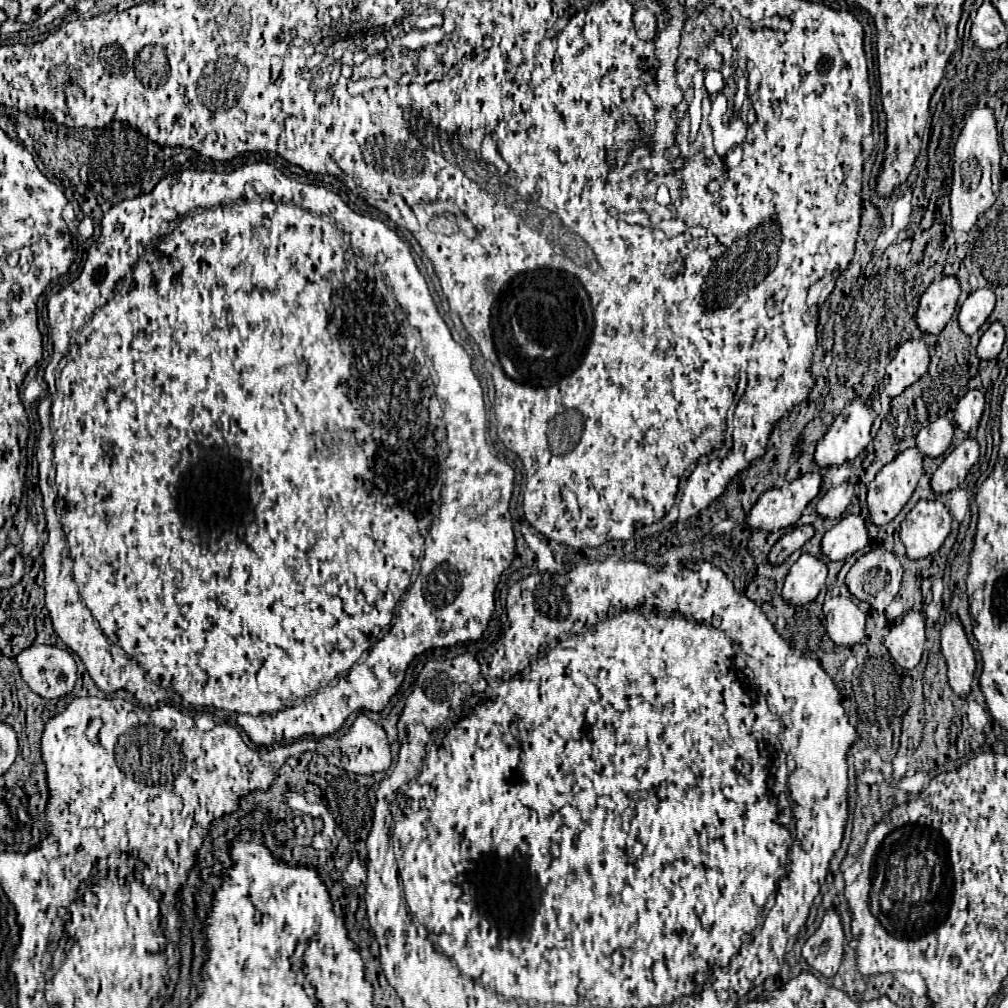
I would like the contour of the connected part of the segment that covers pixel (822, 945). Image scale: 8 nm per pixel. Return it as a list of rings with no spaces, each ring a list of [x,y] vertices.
[[[827,909],[819,929],[805,941],[803,957],[823,977],[833,977],[843,959],[843,925],[835,909]]]

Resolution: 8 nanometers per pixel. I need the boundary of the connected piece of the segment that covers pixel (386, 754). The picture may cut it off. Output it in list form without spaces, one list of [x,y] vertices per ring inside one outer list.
[[[361,713],[349,733],[337,741],[331,759],[335,767],[357,775],[387,771],[391,765],[391,751],[383,727]]]

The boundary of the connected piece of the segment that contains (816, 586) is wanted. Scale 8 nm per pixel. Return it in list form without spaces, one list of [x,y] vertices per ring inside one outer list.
[[[801,553],[801,557],[789,569],[783,583],[783,599],[793,605],[811,603],[825,585],[827,567],[813,555]]]

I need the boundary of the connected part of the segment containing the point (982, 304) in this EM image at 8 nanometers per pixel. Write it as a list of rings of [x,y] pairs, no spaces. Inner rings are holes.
[[[977,289],[973,291],[967,301],[961,305],[957,323],[965,335],[973,335],[979,327],[987,321],[995,307],[995,293],[991,289]]]

